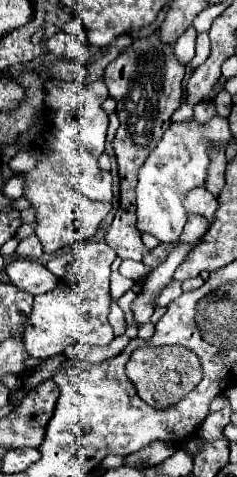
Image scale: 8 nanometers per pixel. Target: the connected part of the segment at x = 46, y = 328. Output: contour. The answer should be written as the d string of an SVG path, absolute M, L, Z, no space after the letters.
M87 241L73 249L75 261L67 271L67 279L71 281L71 293L59 293L57 289L35 295L33 311L29 315L29 325L23 333L25 349L31 357L53 357L65 353L65 349L73 343L85 345L107 345L113 341L115 333L107 321L109 315L109 275L111 263L115 261L115 251L105 241Z

